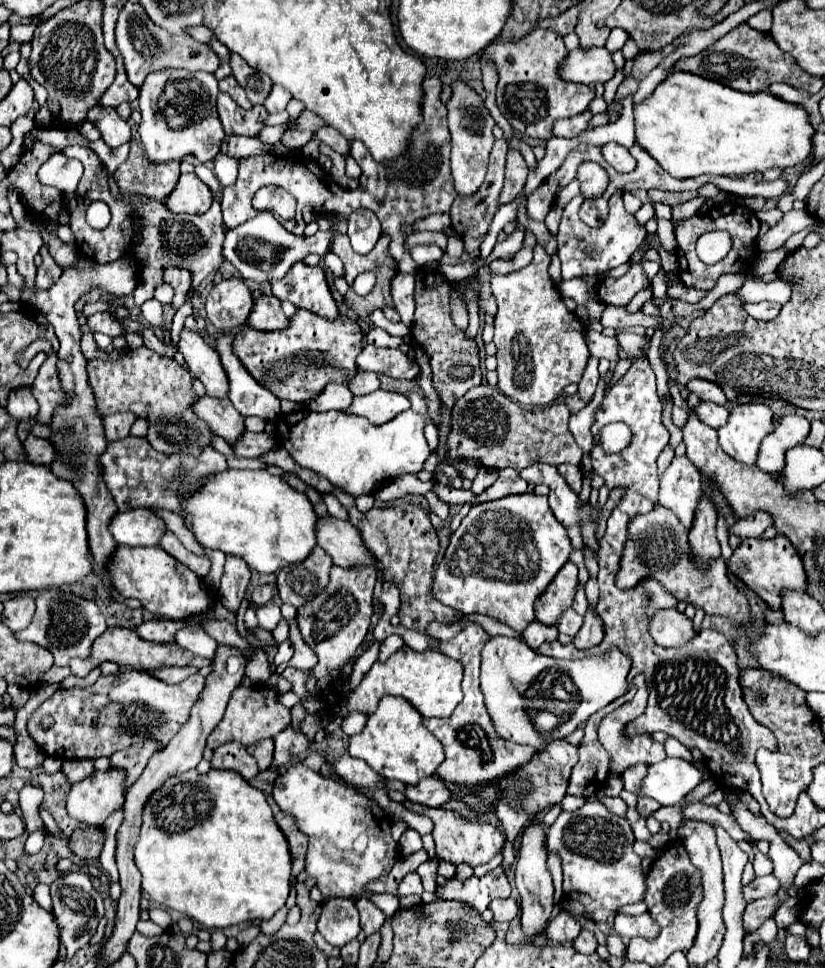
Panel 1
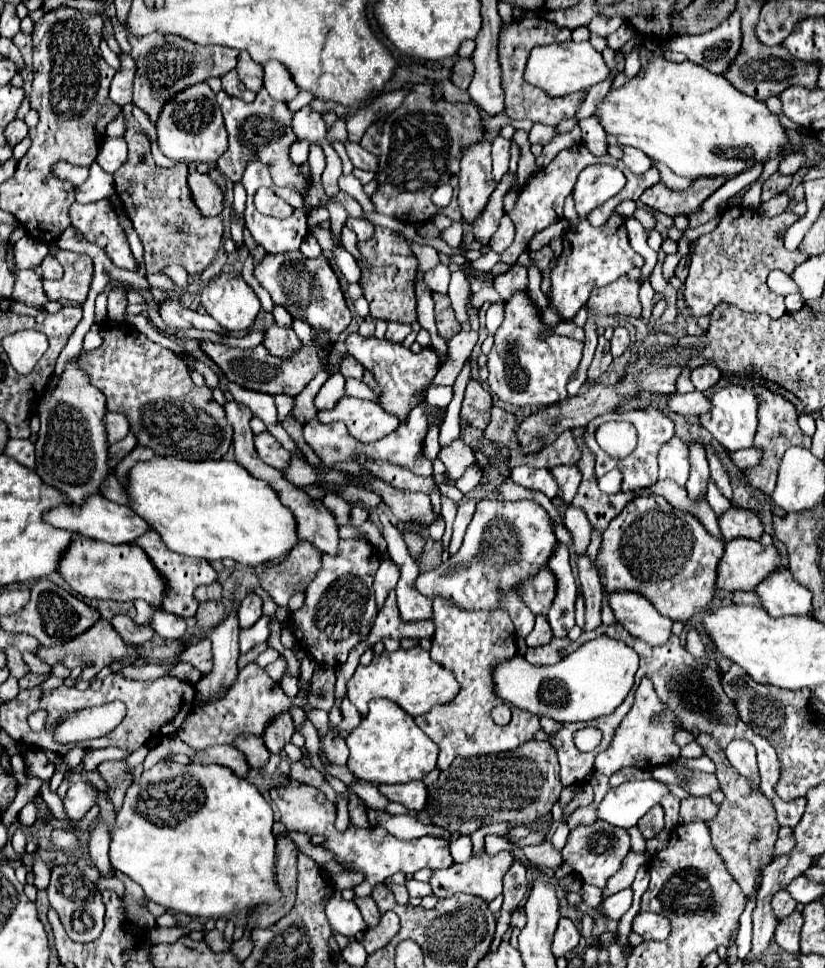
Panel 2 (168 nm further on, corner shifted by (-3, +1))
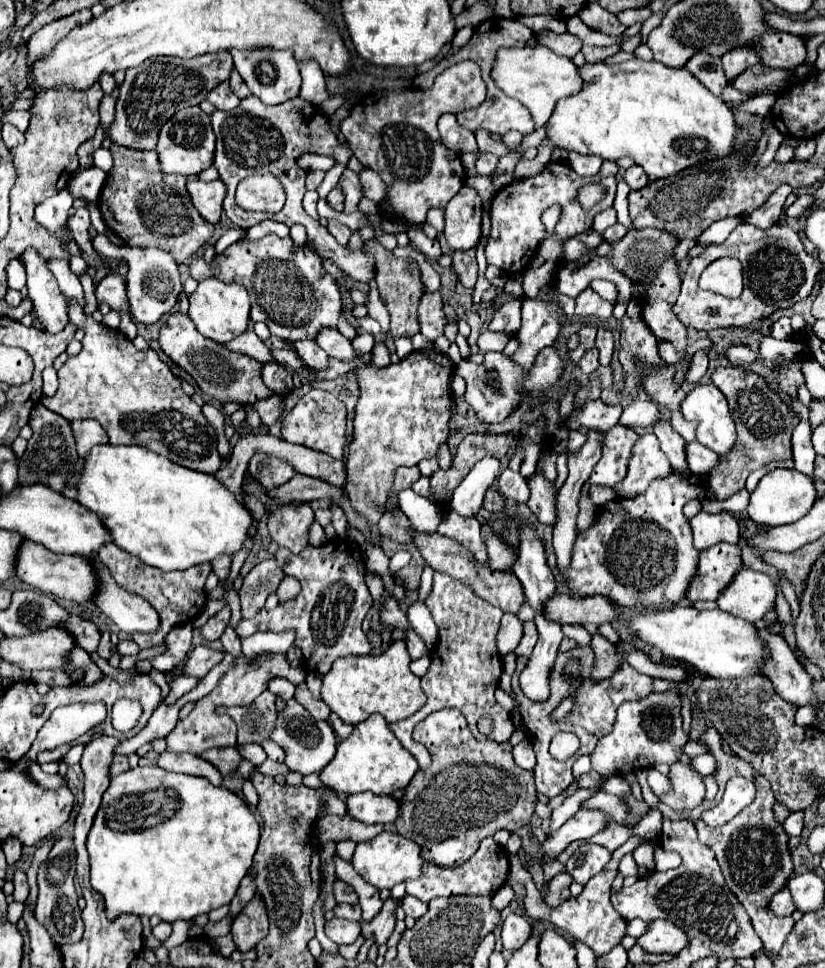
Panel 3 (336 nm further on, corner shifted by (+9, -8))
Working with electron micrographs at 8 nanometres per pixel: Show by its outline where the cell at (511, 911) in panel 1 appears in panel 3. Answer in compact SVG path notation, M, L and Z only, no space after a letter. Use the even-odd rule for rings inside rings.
M510 914L502 922L502 942L504 942L504 948L512 952L514 948L522 946L526 942L526 938L530 936L530 932L532 932L532 928L530 928L530 924L526 922L524 916Z

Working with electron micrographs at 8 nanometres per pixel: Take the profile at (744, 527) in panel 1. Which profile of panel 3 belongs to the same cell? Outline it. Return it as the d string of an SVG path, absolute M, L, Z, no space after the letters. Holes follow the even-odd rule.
M700 512L696 518L690 520L694 532L694 546L698 550L706 550L718 542L736 544L738 542L738 524L730 512L708 514Z

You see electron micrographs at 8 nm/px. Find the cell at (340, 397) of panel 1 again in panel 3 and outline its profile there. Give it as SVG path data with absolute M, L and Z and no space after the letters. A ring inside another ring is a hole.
M274 394L265 400L254 403L252 406L259 413L262 424L270 426L279 419L284 403L280 396Z

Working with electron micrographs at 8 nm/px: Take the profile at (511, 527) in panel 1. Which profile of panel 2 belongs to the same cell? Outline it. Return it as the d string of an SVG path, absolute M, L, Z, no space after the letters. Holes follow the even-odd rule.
M480 501L472 523L464 535L464 543L456 555L434 571L420 573L414 587L428 597L452 597L464 609L500 607L498 591L502 591L518 637L526 637L534 627L534 613L514 593L514 585L534 575L546 565L556 547L552 521L536 501Z

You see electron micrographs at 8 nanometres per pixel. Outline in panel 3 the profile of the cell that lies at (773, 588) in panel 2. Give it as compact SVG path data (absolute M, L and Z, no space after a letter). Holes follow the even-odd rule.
M742 568L734 582L722 598L718 598L718 608L730 612L738 618L758 622L776 606L776 582L764 574L750 568Z

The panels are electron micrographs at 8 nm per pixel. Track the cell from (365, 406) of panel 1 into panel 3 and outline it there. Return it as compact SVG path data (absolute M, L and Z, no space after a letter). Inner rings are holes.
M312 388L308 394L304 394L298 404L288 412L288 416L282 420L282 438L292 444L302 444L318 452L326 452L334 458L344 458L344 448L348 444L346 440L346 406L340 402L332 392Z

